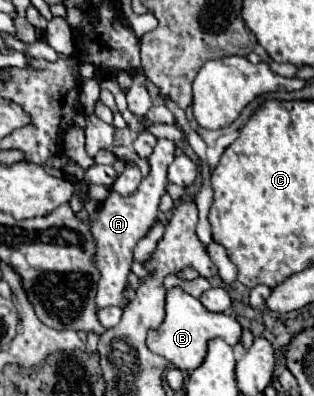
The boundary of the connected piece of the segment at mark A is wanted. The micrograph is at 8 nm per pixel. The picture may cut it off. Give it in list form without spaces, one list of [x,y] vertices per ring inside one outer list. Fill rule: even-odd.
[[[160,138],[154,152],[148,158],[150,172],[142,182],[138,184],[138,190],[130,196],[120,196],[118,192],[110,192],[108,198],[100,204],[98,208],[98,220],[90,222],[90,232],[94,234],[96,242],[96,254],[94,254],[94,266],[98,266],[100,272],[100,282],[98,282],[98,296],[96,304],[98,308],[104,306],[118,306],[124,308],[126,298],[124,298],[124,288],[128,284],[128,274],[132,266],[132,250],[142,240],[148,230],[158,222],[160,214],[160,198],[166,194],[166,168],[174,160],[174,142]]]

